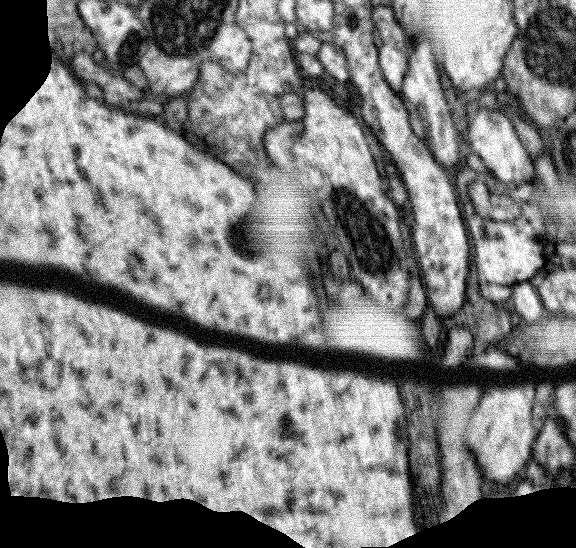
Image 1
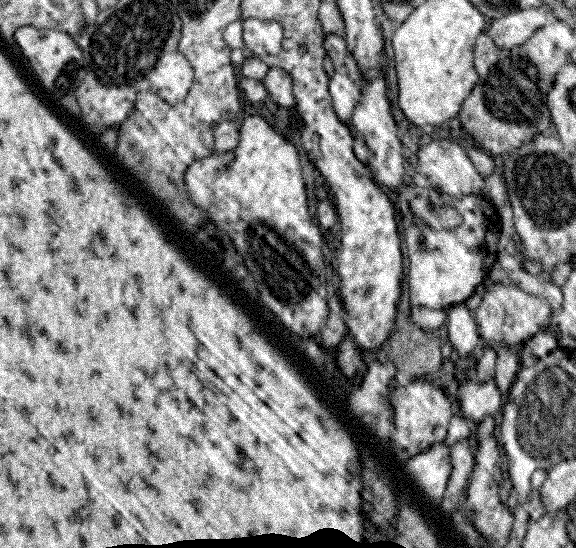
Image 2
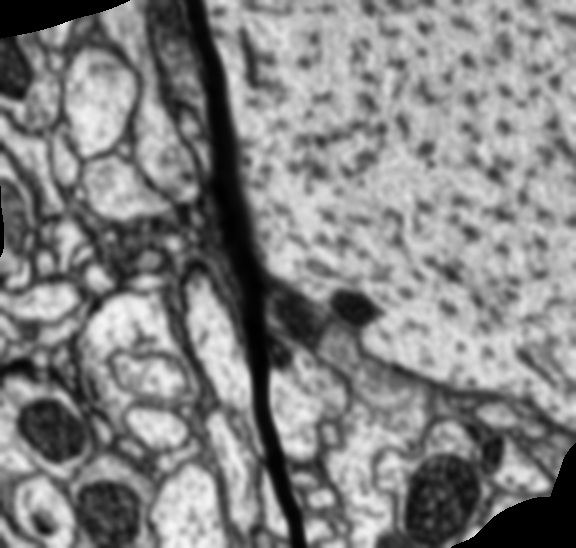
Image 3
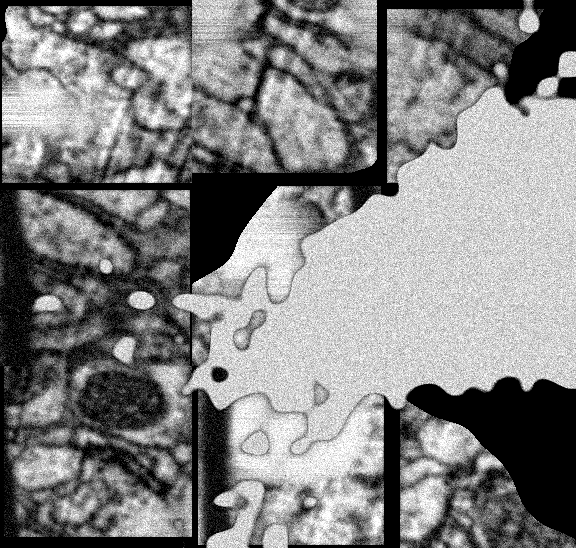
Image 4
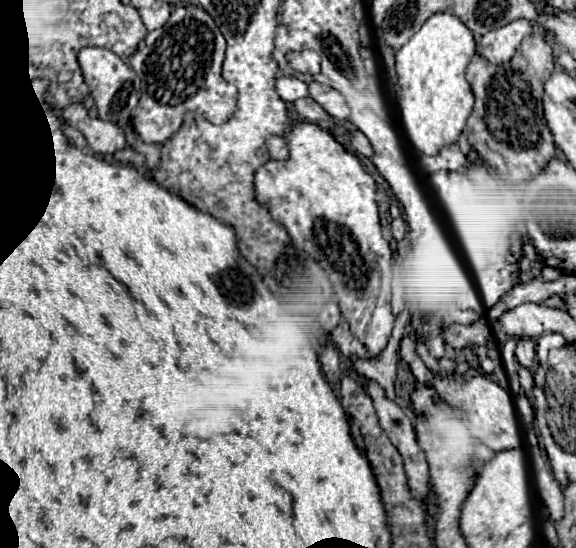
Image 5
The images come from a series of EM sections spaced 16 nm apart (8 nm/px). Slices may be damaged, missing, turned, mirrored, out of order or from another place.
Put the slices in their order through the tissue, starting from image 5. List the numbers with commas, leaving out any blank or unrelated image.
5, 3, 4, 1, 2

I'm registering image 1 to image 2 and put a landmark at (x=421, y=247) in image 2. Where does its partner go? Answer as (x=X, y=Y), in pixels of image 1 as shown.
(x=484, y=234)

